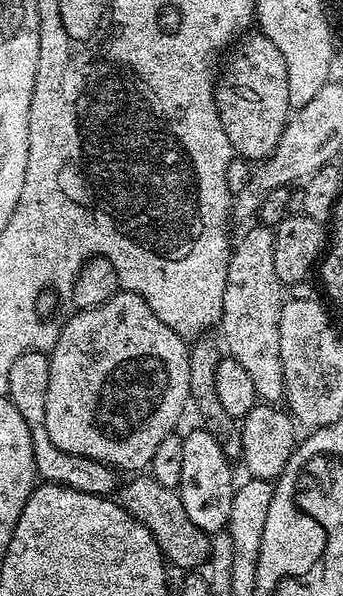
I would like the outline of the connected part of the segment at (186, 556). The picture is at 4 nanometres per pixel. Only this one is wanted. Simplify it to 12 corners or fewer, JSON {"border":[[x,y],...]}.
{"border":[[151,476],[119,490],[166,563],[204,567],[211,538],[195,528],[180,493]]}

